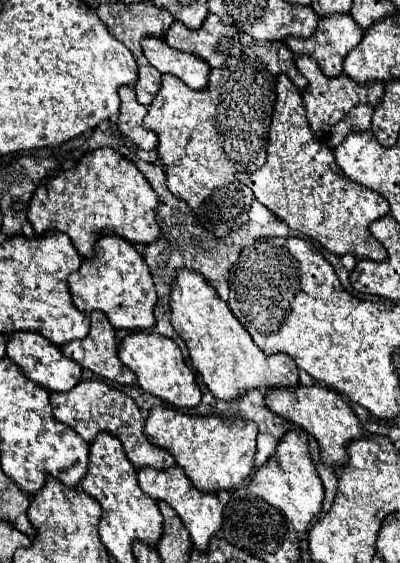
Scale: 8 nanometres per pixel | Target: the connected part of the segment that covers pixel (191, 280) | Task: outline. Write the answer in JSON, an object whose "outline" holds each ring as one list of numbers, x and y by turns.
{"outline":[[178,271,170,293,170,309,172,325,184,339,192,365,196,365,196,371,202,375,206,387,216,399,230,403,250,389,258,389,266,395,268,387,298,387,296,363,280,353,266,357,200,273]]}

